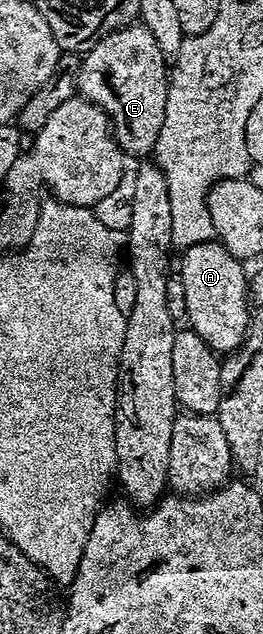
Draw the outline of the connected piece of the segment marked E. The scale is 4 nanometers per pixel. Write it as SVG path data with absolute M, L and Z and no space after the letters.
M140 25L123 27L120 31L113 31L100 39L93 48L80 56L80 60L81 68L77 70L77 90L109 118L109 126L114 139L117 140L117 146L129 157L145 155L148 151L150 154L157 146L159 129L163 129L169 92L167 56L159 49L159 45L155 45L155 37L151 37L149 30Z

